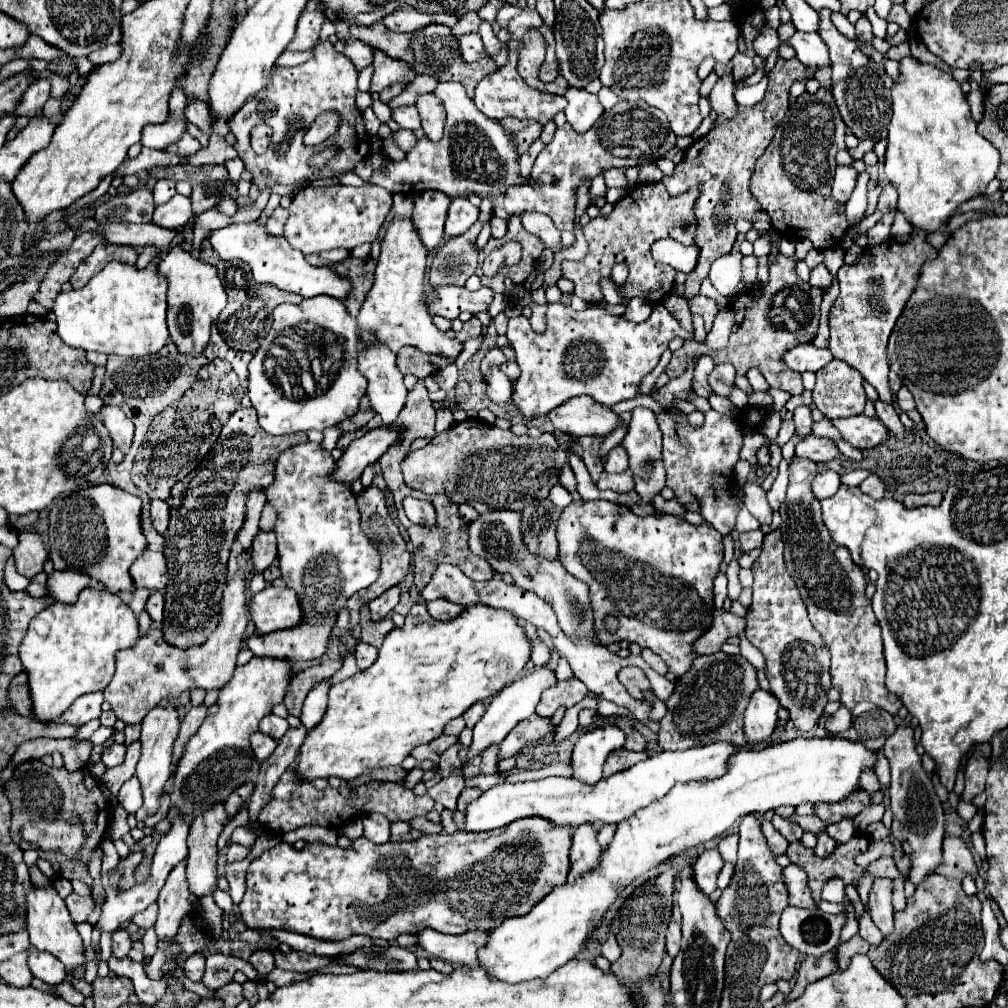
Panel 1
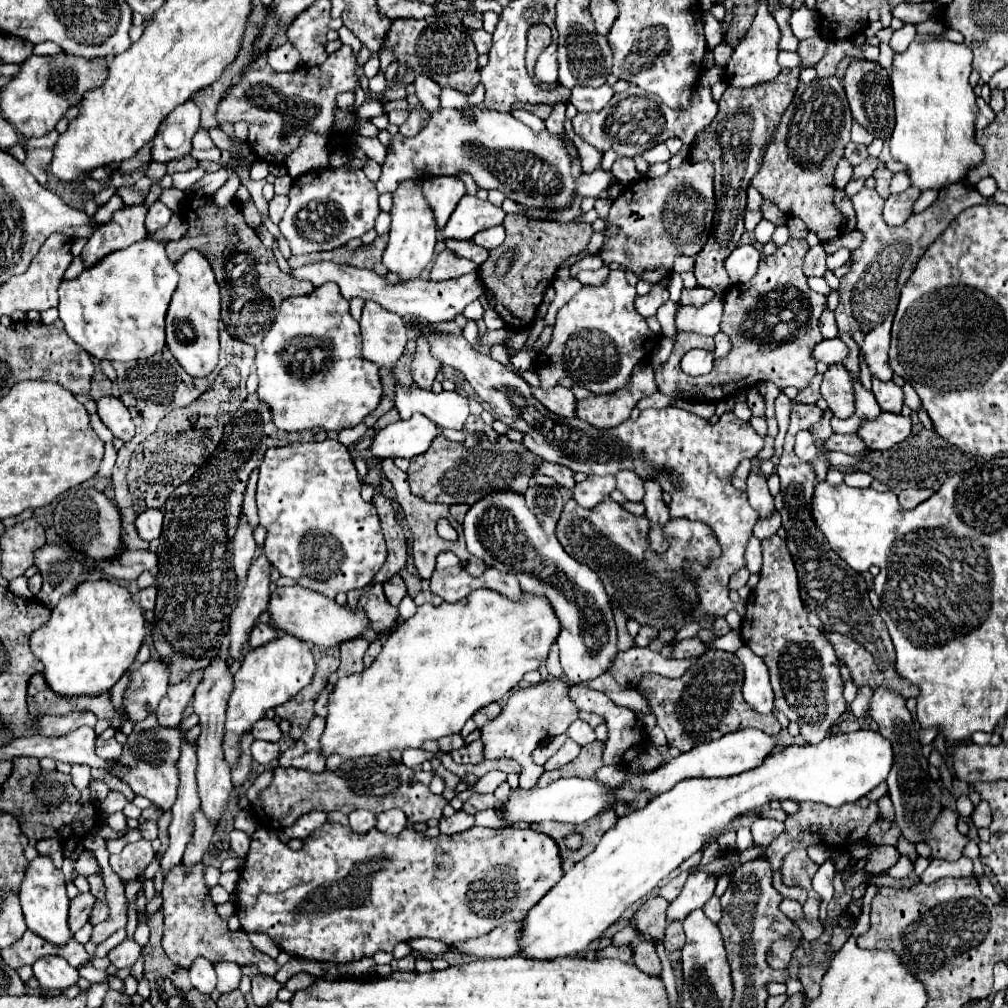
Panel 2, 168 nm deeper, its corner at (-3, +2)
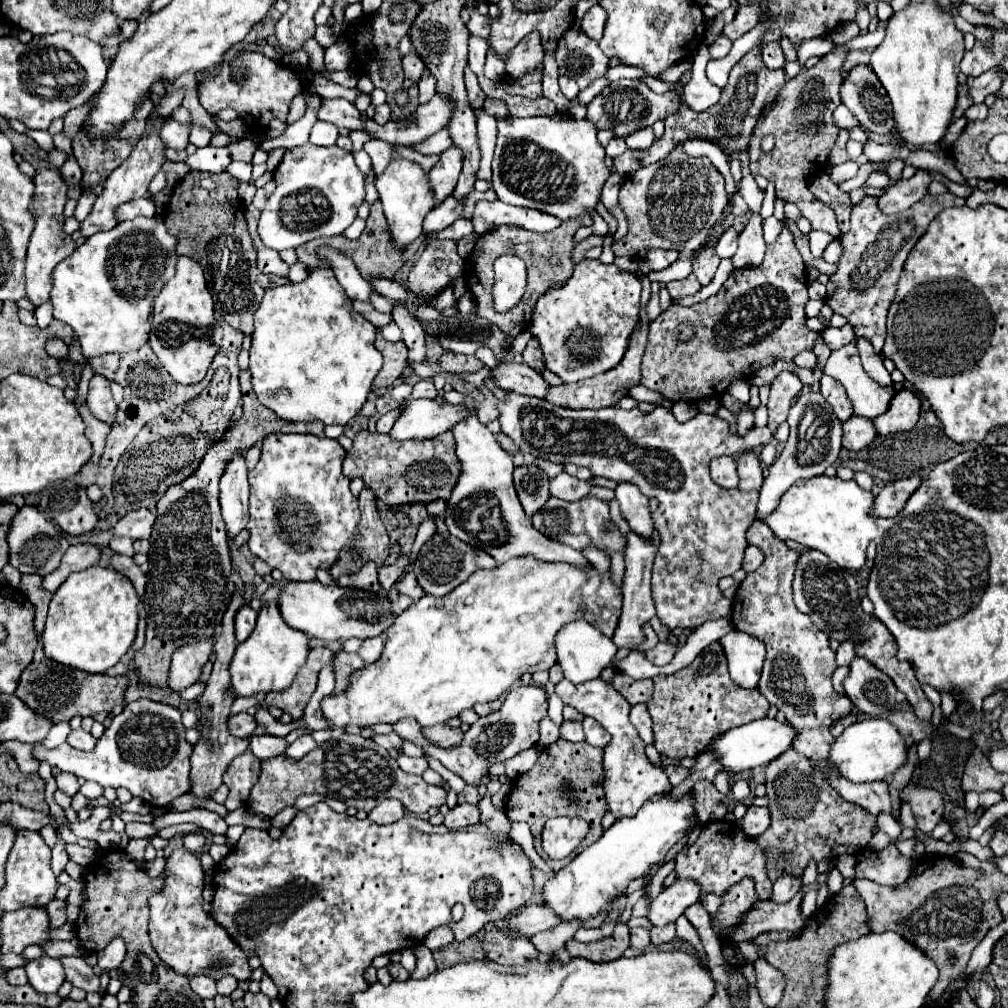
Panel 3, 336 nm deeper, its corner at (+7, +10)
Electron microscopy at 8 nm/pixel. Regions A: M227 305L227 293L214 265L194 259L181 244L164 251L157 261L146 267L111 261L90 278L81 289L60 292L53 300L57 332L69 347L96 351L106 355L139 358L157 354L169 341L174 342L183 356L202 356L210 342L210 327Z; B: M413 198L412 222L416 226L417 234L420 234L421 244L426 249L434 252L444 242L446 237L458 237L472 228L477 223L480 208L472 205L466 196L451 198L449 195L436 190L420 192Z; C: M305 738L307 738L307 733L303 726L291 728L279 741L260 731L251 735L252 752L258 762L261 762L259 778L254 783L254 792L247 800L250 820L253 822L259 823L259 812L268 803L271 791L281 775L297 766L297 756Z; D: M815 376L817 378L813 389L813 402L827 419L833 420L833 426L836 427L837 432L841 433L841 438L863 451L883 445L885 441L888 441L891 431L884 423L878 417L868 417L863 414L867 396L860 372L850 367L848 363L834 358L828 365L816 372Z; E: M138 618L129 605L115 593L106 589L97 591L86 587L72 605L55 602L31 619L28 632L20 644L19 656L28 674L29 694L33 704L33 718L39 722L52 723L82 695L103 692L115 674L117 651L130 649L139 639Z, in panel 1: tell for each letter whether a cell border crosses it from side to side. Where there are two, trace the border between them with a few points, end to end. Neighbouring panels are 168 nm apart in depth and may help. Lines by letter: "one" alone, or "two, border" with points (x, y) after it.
A: two, border (157, 260), (158, 269), (167, 283), (166, 325), (171, 340)
B: two, border (452, 198), (444, 221), (444, 234), (446, 236)
C: two, border (277, 741), (275, 749), (261, 762)
D: two, border (862, 414), (854, 414), (833, 420)
E: one

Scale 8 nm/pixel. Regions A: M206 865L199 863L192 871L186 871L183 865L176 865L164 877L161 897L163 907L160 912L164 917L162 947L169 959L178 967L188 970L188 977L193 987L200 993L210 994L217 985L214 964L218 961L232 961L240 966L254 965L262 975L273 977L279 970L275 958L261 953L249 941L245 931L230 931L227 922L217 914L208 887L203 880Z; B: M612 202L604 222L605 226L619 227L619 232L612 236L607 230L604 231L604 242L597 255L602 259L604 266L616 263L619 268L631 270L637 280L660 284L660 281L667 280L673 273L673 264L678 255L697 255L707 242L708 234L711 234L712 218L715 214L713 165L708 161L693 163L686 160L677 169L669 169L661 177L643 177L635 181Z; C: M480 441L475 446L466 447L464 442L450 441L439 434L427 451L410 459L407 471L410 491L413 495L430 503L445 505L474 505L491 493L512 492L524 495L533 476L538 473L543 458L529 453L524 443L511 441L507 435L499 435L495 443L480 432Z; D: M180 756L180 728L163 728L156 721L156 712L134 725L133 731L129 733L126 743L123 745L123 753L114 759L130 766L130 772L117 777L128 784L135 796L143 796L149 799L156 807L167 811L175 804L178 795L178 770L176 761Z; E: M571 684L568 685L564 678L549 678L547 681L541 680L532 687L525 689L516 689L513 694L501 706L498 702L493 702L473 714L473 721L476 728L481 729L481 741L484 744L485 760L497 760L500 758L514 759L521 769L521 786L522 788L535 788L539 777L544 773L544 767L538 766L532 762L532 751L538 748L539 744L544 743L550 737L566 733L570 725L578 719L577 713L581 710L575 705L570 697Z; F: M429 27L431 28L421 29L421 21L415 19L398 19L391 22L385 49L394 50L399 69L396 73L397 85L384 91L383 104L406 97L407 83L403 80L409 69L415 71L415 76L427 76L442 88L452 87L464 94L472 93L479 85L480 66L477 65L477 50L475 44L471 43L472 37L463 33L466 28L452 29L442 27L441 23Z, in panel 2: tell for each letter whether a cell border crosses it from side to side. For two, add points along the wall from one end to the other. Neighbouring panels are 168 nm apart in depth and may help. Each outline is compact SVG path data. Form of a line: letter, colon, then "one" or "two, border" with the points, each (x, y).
A: two, border (213, 964), (204, 956), (197, 956), (188, 967), (188, 970)
B: one
C: one
D: one
E: two, border (502, 706), (498, 715), (480, 728)
F: one

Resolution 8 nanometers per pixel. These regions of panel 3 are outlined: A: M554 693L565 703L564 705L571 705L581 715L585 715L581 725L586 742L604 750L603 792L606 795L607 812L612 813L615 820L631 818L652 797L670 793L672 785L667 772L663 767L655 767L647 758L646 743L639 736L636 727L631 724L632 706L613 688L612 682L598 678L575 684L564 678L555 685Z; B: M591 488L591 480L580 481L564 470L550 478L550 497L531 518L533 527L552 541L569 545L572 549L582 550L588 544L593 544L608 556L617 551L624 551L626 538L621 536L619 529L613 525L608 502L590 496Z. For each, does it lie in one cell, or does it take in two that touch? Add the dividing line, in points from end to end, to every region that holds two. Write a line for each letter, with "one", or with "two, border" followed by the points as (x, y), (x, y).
A: two, border (585, 717), (590, 716), (594, 718), (610, 734), (611, 738), (603, 749)
B: two, border (550, 496), (557, 496), (565, 501), (574, 501), (583, 496), (589, 496)

